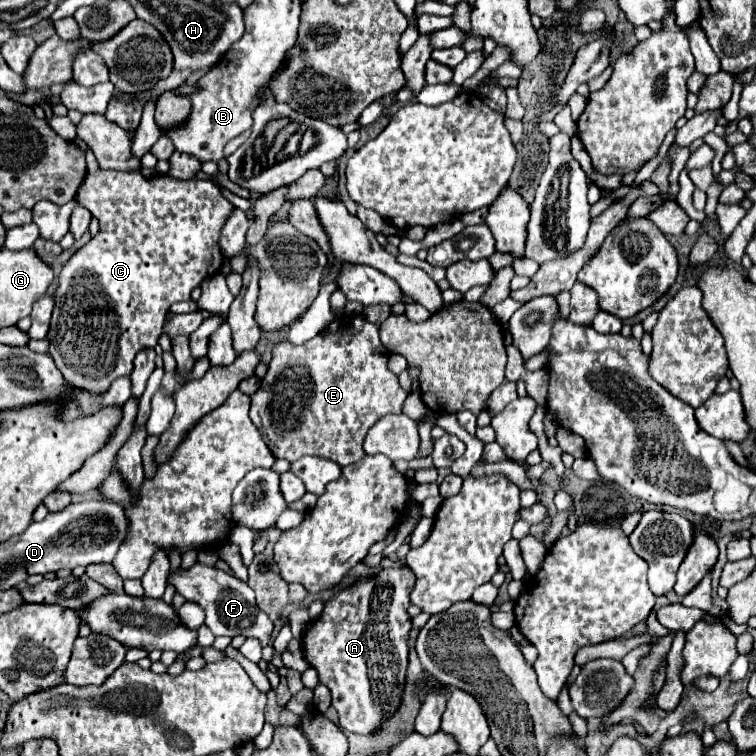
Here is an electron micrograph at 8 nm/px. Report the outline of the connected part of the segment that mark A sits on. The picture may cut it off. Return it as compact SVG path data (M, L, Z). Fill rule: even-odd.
M386 568L374 578L344 588L326 602L320 618L312 622L304 634L304 656L310 666L316 668L320 684L332 692L332 706L338 710L340 728L344 730L372 734L400 706L408 666L408 634L412 628L412 620L406 612L410 606L412 580L416 578L410 568Z

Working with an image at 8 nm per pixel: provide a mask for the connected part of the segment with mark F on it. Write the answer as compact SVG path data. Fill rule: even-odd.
M194 564L190 570L178 570L176 574L170 576L170 582L176 586L176 592L182 594L186 600L192 600L200 604L206 612L206 626L212 630L216 636L244 636L244 638L258 638L262 646L270 642L272 636L272 620L268 618L266 612L262 612L256 606L254 592L252 588L238 580L236 576L230 576L218 568Z

